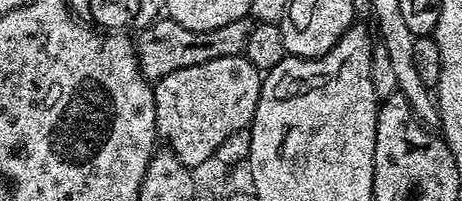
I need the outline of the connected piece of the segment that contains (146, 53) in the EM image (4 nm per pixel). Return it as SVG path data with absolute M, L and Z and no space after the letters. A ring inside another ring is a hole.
M246 17L231 21L231 25L219 25L219 29L187 29L174 19L158 18L156 23L149 24L135 39L141 71L146 79L156 81L167 73L175 73L191 65L203 65L203 61L219 61L219 57L242 54L255 26L254 20L251 20Z

